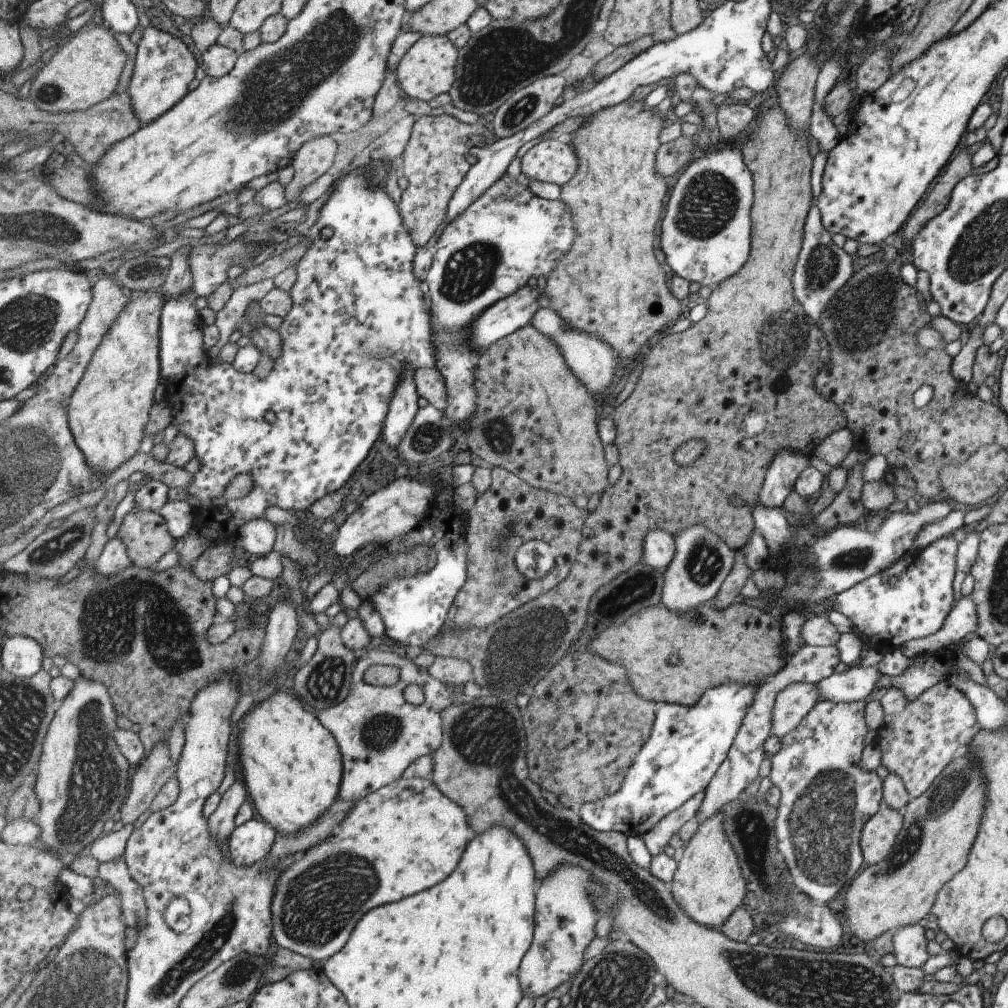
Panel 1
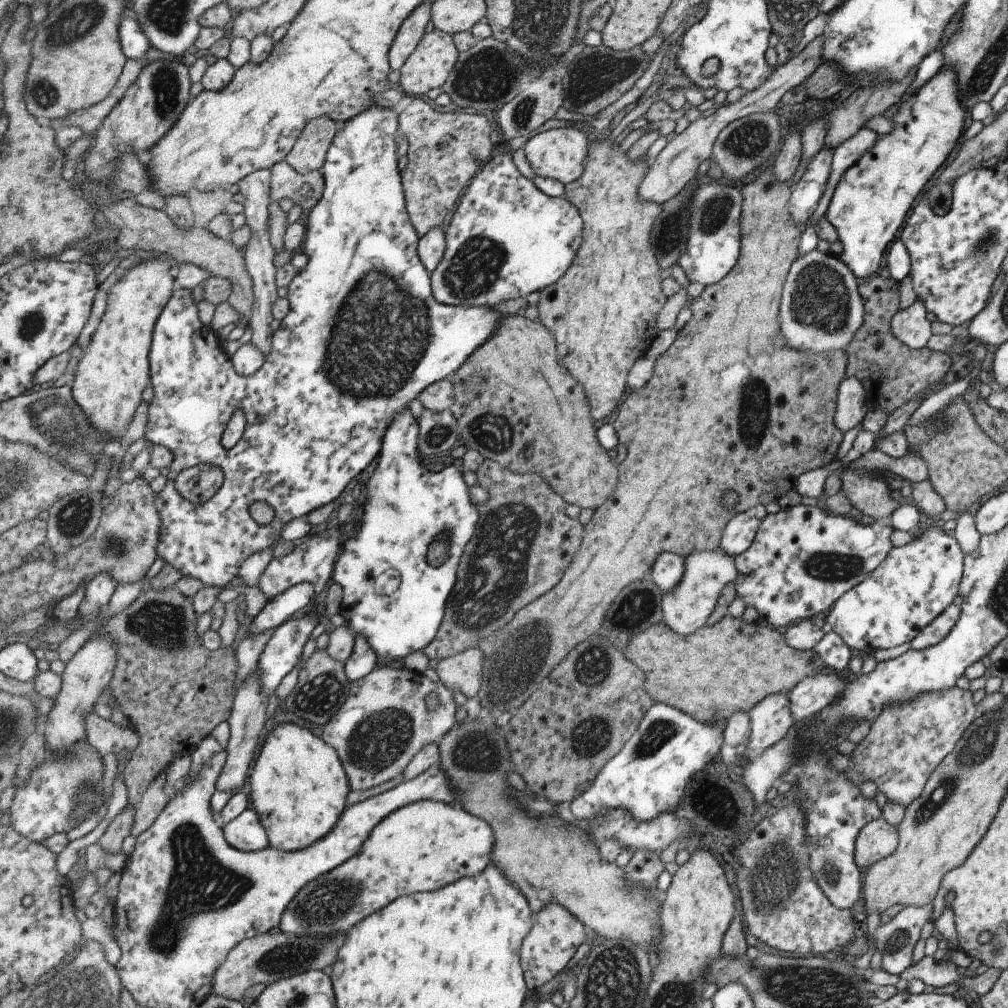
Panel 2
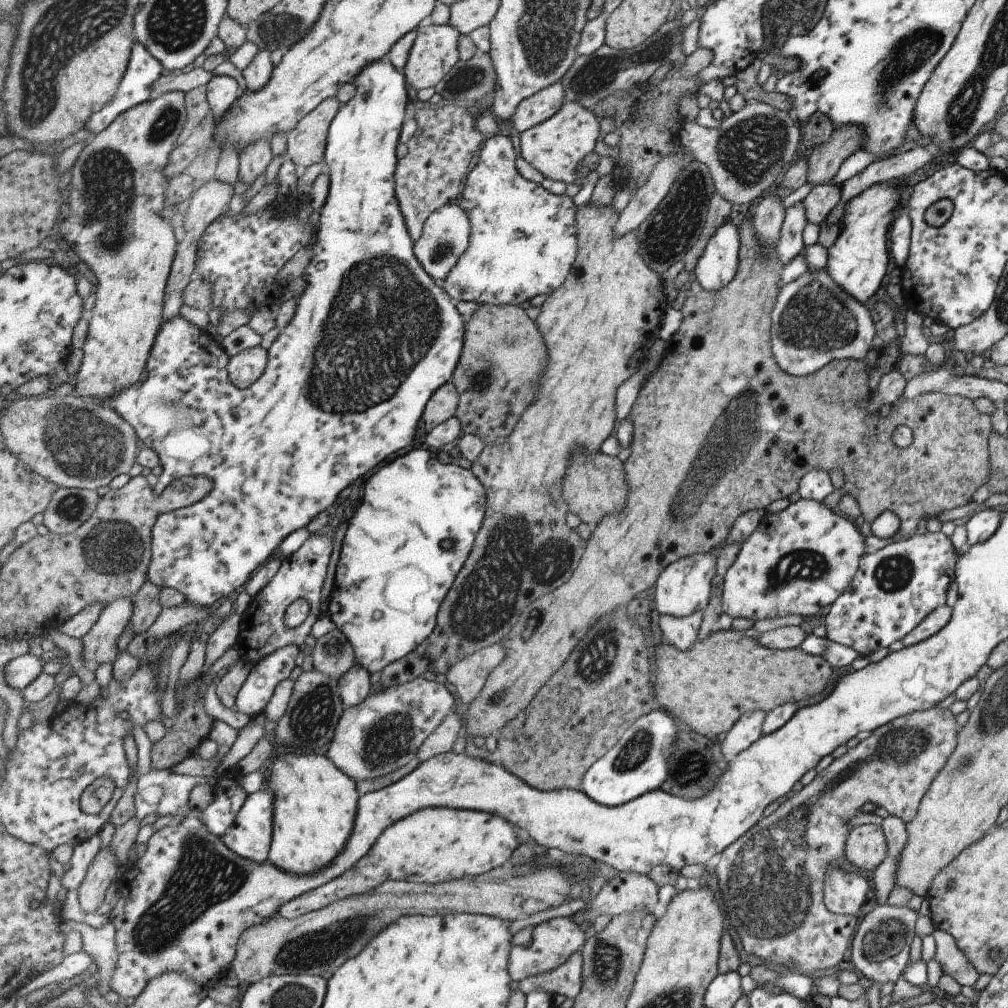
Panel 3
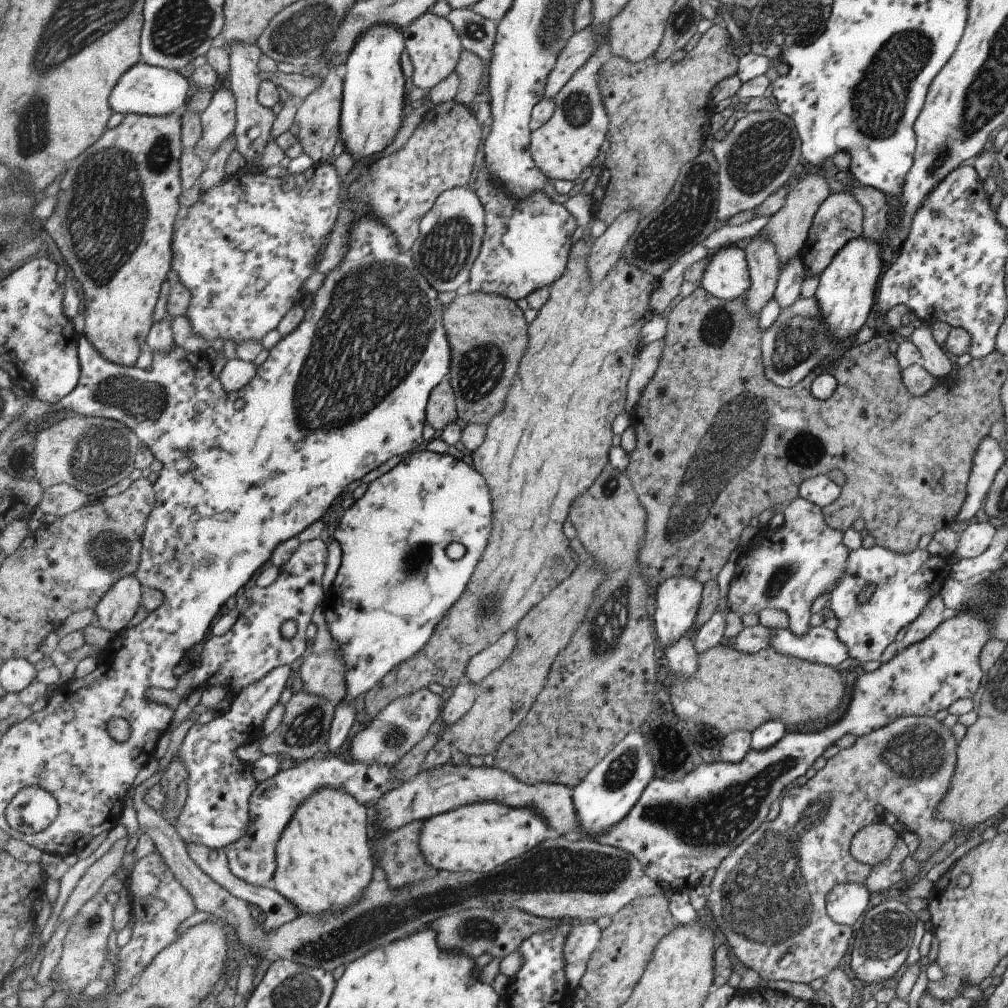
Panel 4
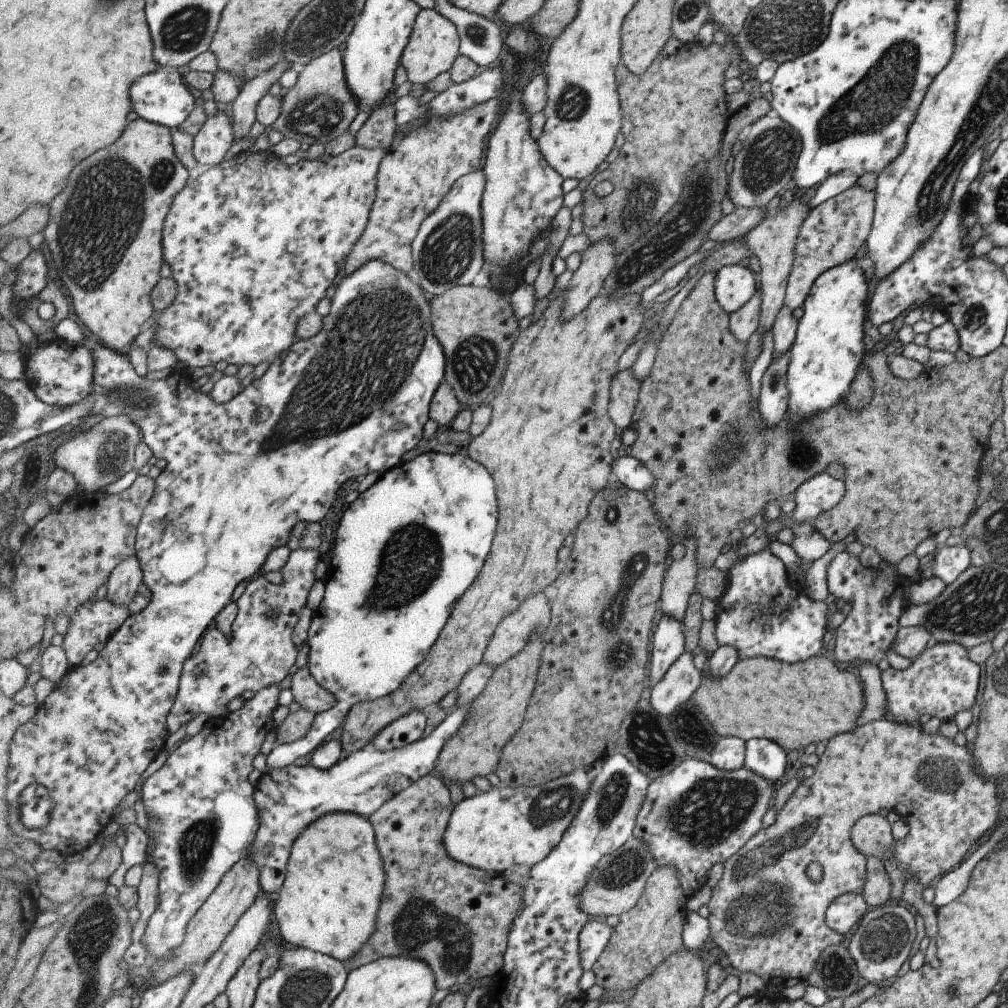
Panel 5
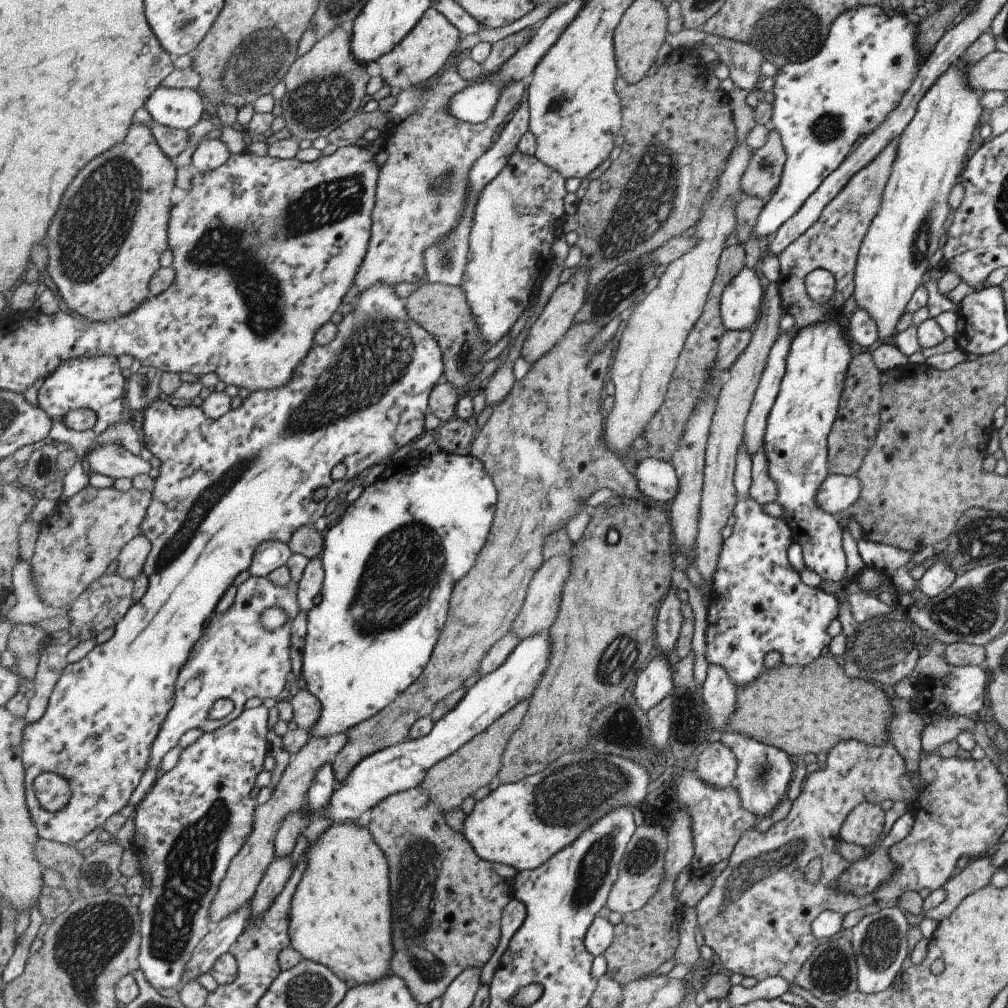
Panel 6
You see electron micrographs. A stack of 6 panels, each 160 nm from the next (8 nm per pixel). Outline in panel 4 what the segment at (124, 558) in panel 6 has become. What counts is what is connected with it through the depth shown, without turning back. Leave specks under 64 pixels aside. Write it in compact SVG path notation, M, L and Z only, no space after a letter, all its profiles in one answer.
M133 574L123 577L116 586L104 596L95 610L95 623L118 634L131 622L142 605L145 588Z

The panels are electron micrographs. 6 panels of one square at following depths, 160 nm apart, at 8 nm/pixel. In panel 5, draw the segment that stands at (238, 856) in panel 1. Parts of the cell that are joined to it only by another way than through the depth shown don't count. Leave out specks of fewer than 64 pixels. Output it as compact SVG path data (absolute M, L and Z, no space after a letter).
M475 700L451 709L447 718L427 738L395 750L381 751L369 744L337 762L331 770L319 770L310 763L305 766L291 764L285 768L271 768L266 764L253 792L261 828L255 843L247 851L251 860L261 868L263 891L277 895L284 888L293 844L311 824L317 822L317 818L331 812L353 812L369 818L389 800L432 773L449 740L453 740L453 736L457 736L469 722L467 718L473 712L473 704Z

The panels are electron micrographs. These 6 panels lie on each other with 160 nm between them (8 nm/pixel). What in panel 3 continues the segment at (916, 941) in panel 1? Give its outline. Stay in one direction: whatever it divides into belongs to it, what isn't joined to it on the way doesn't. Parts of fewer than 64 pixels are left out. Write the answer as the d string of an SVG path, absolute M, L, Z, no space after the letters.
M877 905L865 914L851 940L849 961L866 982L882 985L895 983L909 960L910 943L914 936L914 926L920 914L901 906Z

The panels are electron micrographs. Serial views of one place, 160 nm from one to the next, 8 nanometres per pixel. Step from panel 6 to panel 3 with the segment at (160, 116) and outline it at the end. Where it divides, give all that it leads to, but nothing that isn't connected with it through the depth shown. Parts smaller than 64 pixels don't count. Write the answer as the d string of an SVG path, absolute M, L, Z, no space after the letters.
M136 42L135 46L133 46L132 56L129 60L124 80L121 80L117 94L115 94L113 100L111 100L103 110L97 112L97 114L93 114L93 116L87 120L85 130L88 130L91 135L97 137L97 134L100 134L103 130L107 130L123 112L127 112L127 110L135 108L135 106L139 106L139 104L143 104L143 102L153 100L153 98L151 98L151 86L159 80L160 76L165 76L167 73L167 70L161 65L161 62L155 60L151 52L149 52L141 42Z

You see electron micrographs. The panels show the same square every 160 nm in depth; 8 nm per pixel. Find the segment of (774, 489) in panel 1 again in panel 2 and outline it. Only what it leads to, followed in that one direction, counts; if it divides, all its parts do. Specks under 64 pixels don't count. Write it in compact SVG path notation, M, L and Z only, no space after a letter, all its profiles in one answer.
M761 503L749 507L729 520L728 526L724 530L724 538L721 539L719 546L723 552L736 557L749 548L760 522L767 514L764 505Z

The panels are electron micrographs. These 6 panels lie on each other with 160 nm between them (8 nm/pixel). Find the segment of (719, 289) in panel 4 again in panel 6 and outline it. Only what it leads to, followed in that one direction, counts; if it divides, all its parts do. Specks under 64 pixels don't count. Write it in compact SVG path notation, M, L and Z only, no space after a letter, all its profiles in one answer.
M741 268L733 280L729 280L720 297L720 317L724 330L751 331L757 322L761 294L763 290L753 270Z

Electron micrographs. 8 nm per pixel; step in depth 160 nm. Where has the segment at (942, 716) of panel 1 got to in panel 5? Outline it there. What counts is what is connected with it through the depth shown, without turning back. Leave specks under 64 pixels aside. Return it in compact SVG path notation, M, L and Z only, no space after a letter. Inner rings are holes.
M879 720L863 724L847 734L833 736L813 767L813 774L801 780L773 824L761 828L723 864L723 874L707 897L711 940L724 950L732 967L741 973L755 973L761 980L783 987L807 983L807 976L821 950L829 944L840 944L843 938L825 926L824 915L829 904L841 894L863 894L865 857L853 847L849 832L855 820L885 808L908 824L909 832L903 838L893 840L889 858L881 860L891 884L889 898L892 902L900 902L907 880L915 878L922 887L934 883L959 864L980 836L993 831L1001 819L1002 809L995 798L995 788L996 782L991 778L987 780L973 772L973 756L968 750L941 734L927 734L906 723ZM811 862L818 863L823 870L819 882L807 878L805 870Z

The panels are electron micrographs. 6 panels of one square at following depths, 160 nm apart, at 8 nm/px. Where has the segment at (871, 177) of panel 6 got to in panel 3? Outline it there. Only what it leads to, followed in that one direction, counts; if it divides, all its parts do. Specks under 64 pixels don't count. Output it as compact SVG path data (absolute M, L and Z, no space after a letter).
M841 184L816 186L801 201L806 222L820 226L839 200Z

